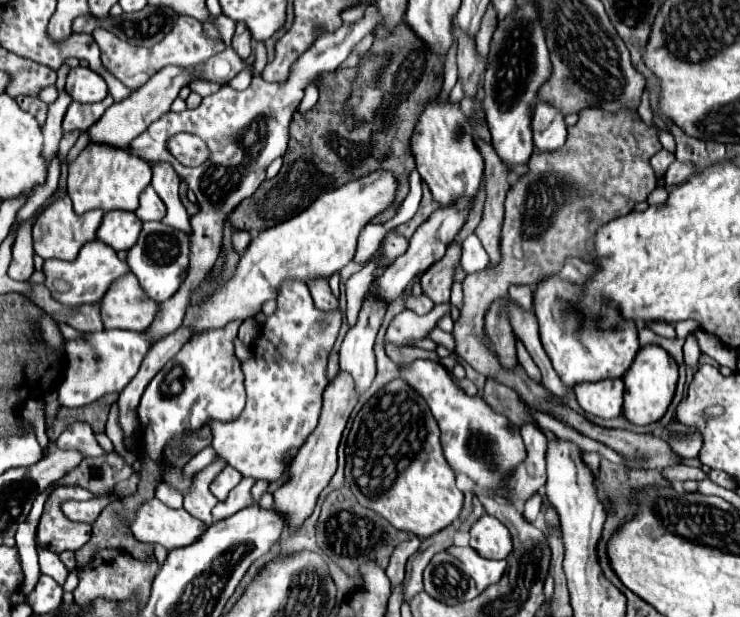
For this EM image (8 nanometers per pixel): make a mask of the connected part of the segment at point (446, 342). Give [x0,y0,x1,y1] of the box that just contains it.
[429,327,455,351]

